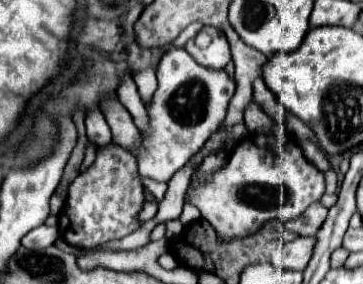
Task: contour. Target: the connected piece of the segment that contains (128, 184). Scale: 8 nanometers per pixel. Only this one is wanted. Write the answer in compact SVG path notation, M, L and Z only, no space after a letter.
M115 143L97 151L95 163L71 183L67 201L59 213L59 235L73 247L93 249L109 239L121 239L139 229L137 213L145 197L139 181L137 159Z

